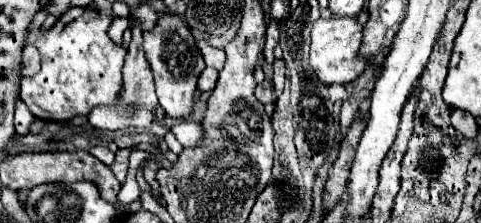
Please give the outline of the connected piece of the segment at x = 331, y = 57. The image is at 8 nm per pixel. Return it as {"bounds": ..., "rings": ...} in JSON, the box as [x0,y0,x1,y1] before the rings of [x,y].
{"bounds":[309,16,363,84],"rings":[[[331,16],[327,20],[319,18],[313,24],[311,30],[311,50],[309,50],[309,62],[319,78],[321,84],[347,84],[355,80],[359,74],[363,74],[361,58],[357,58],[357,50],[361,48],[361,32],[363,26],[357,22],[357,18],[337,18]]]}

